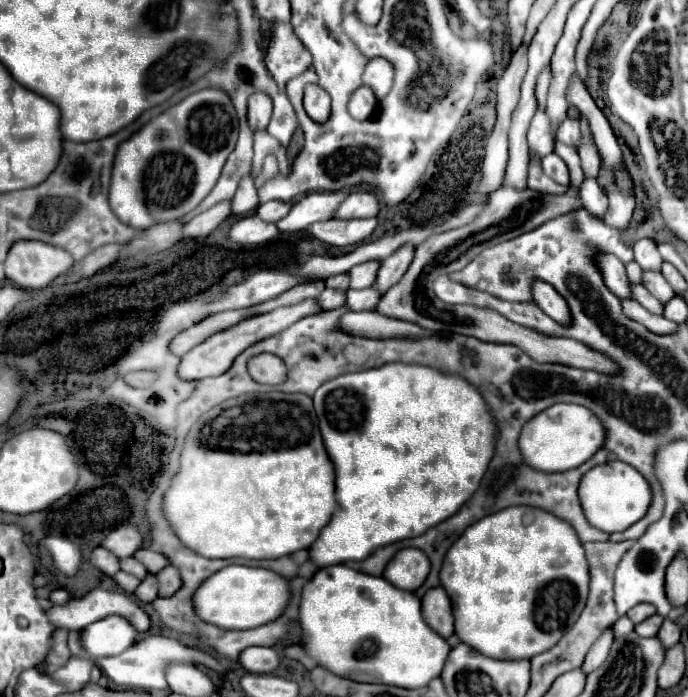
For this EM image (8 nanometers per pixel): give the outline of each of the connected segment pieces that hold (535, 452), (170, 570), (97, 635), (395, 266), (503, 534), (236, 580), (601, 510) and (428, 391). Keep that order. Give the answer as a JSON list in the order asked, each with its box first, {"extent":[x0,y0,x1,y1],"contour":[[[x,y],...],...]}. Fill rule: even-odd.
[{"extent":[520,403,606,473],"contour":[[[556,403],[544,409],[544,413],[538,413],[532,421],[528,421],[528,425],[524,425],[524,433],[520,435],[520,449],[528,465],[534,469],[544,469],[546,473],[556,473],[580,467],[598,449],[602,449],[604,441],[606,427],[588,407],[574,403]]]},{"extent":[158,565,182,597],"contour":[[[168,565],[158,573],[160,581],[160,597],[172,597],[180,587],[182,587],[182,577],[180,571],[174,565]]]},{"extent":[80,615,138,657],"contour":[[[112,615],[82,629],[80,641],[94,657],[120,655],[124,649],[138,641],[138,631],[124,617]]]},{"extent":[374,245,414,293],"contour":[[[404,245],[404,249],[398,249],[392,257],[388,257],[388,261],[380,263],[380,269],[374,281],[374,289],[378,293],[386,293],[392,285],[396,285],[402,279],[408,265],[412,263],[412,253],[414,253],[414,247]]]},{"extent":[440,505,590,659],"contour":[[[516,505],[476,521],[460,535],[444,557],[440,583],[452,601],[456,635],[466,645],[472,645],[492,659],[532,659],[552,649],[578,621],[588,599],[590,567],[584,547],[570,523],[544,509]],[[524,513],[534,515],[530,525],[522,523]]]},{"extent":[196,565,290,629],"contour":[[[228,565],[214,573],[196,591],[196,613],[222,629],[254,629],[276,621],[290,603],[290,581],[276,571],[246,565]]]},{"extent":[578,461,652,533],"contour":[[[610,461],[590,469],[582,477],[578,493],[580,493],[580,501],[584,505],[584,515],[588,517],[588,521],[596,529],[606,533],[628,529],[648,513],[648,507],[652,503],[652,489],[648,481],[640,475],[640,471],[636,471],[632,465],[624,461]]]},{"extent":[310,363,496,567],"contour":[[[388,363],[378,369],[340,375],[332,379],[332,393],[314,395],[314,409],[336,469],[338,499],[338,511],[310,547],[310,557],[318,567],[362,561],[378,547],[418,537],[446,521],[478,491],[496,449],[496,419],[480,389],[460,375],[426,365]]]}]

